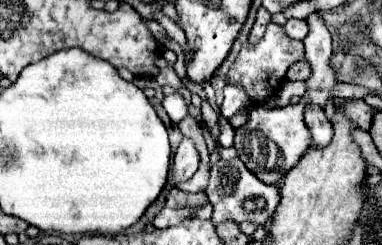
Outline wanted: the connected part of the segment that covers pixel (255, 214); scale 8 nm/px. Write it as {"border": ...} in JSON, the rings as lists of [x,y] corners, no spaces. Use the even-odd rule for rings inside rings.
{"border":[[[238,157],[232,159],[232,161],[224,161],[220,159],[214,169],[210,171],[210,183],[206,187],[206,195],[214,207],[214,215],[212,215],[212,221],[218,225],[218,223],[224,223],[224,221],[234,221],[234,223],[244,223],[244,221],[250,221],[258,227],[264,227],[264,223],[270,219],[270,215],[274,213],[278,201],[280,201],[280,191],[278,191],[278,185],[272,183],[264,183],[260,181]],[[256,197],[262,197],[264,199],[264,209],[258,209],[256,207]]]}

